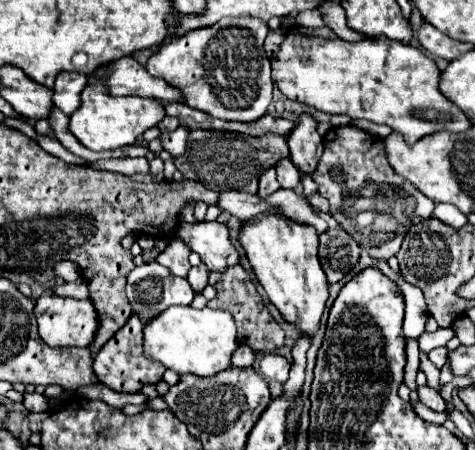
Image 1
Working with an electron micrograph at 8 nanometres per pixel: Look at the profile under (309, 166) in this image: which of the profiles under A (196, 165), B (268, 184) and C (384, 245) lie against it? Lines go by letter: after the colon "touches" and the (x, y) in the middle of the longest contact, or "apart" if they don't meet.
A: touches (287, 146)
B: apart
C: touches (320, 157)

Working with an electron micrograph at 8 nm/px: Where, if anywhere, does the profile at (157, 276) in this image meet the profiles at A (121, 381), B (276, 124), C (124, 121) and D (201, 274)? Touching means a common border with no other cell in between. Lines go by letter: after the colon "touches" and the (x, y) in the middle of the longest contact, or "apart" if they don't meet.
A: touches (138, 318)
B: apart
C: apart
D: touches (190, 285)

